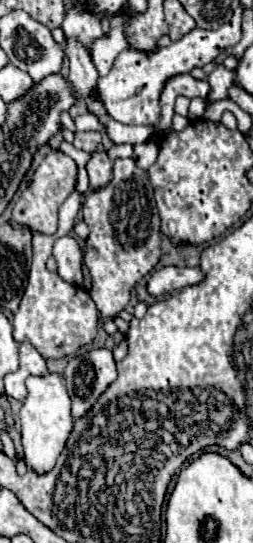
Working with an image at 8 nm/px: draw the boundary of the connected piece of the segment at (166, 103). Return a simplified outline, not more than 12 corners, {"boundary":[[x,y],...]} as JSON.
{"boundary":[[190,73],[168,79],[160,95],[162,115],[156,139],[162,139],[174,115],[178,95],[206,99],[212,87],[206,79]]}

